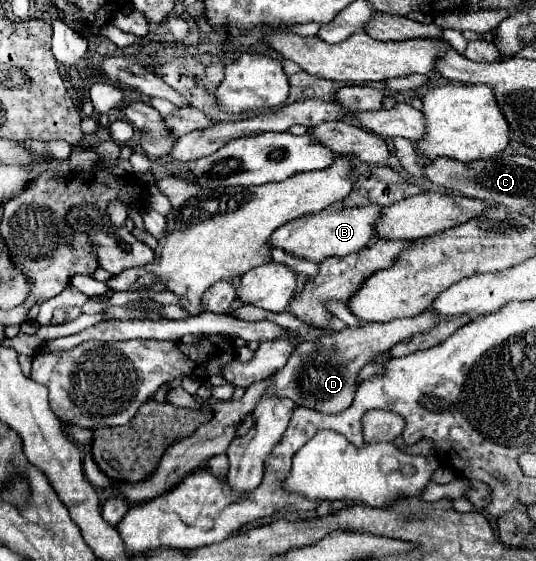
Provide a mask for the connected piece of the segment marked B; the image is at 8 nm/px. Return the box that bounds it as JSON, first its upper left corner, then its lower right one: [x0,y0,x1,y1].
[270,205,382,263]

